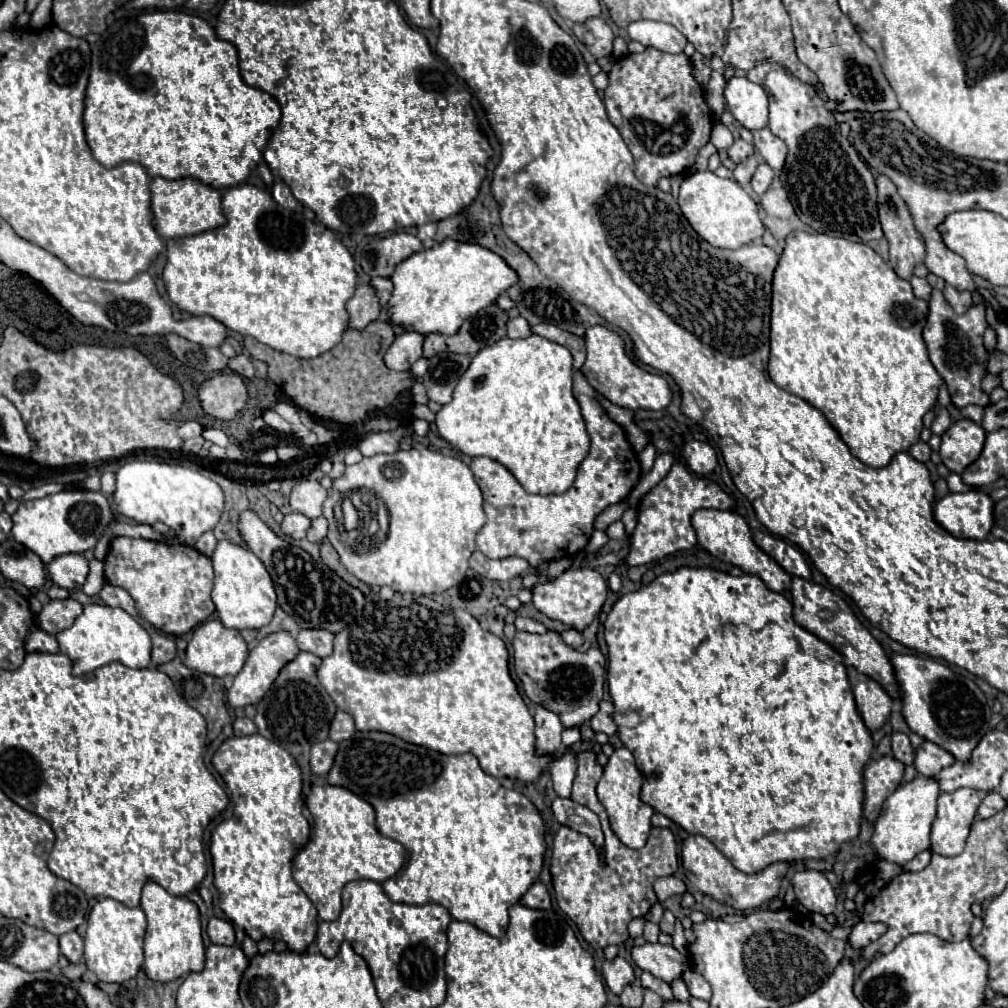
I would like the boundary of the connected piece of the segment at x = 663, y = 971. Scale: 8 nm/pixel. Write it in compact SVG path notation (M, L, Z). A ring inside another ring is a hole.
M643 944L643 946L635 946L631 950L635 964L653 974L655 978L661 978L663 982L671 984L673 980L681 978L681 972L687 964L687 958L683 954L679 954L671 944Z

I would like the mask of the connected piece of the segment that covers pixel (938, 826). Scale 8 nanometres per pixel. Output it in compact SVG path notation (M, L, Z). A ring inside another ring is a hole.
M959 788L951 794L941 794L937 800L937 818L931 828L931 850L943 856L957 856L965 848L965 840L969 836L971 824L975 822L975 814L981 802L981 792L971 788Z

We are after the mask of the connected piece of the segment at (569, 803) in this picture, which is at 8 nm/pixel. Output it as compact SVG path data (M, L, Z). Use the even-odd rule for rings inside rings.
M555 798L551 808L553 808L555 818L563 826L569 826L569 828L589 836L597 846L603 844L603 832L601 832L601 826L599 826L599 818L589 808L577 804L569 798Z

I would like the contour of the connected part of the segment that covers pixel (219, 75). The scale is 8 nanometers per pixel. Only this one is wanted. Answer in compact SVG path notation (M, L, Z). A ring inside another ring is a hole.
M135 10L135 12L127 12L121 18L117 18L115 22L111 22L109 28L91 46L91 74L89 74L89 84L86 88L83 122L85 122L87 144L89 144L95 160L101 162L105 168L115 168L123 162L139 162L147 168L147 172L151 176L163 176L163 178L171 178L171 180L191 176L195 180L201 180L203 184L209 184L211 188L217 188L217 190L237 186L237 184L247 180L251 170L261 160L265 144L271 138L273 130L279 126L279 120L281 120L279 102L275 102L275 98L269 96L267 92L263 92L255 86L247 86L241 80L239 68L237 68L235 46L231 42L217 38L215 30L199 16L175 12L175 10Z

